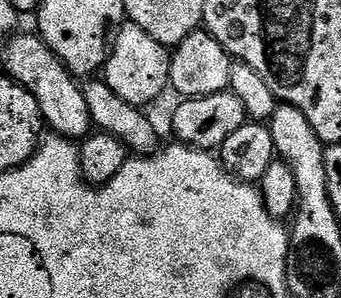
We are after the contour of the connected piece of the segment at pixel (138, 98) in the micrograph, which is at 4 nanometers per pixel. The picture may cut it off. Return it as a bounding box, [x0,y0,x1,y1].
[102,21,171,109]

